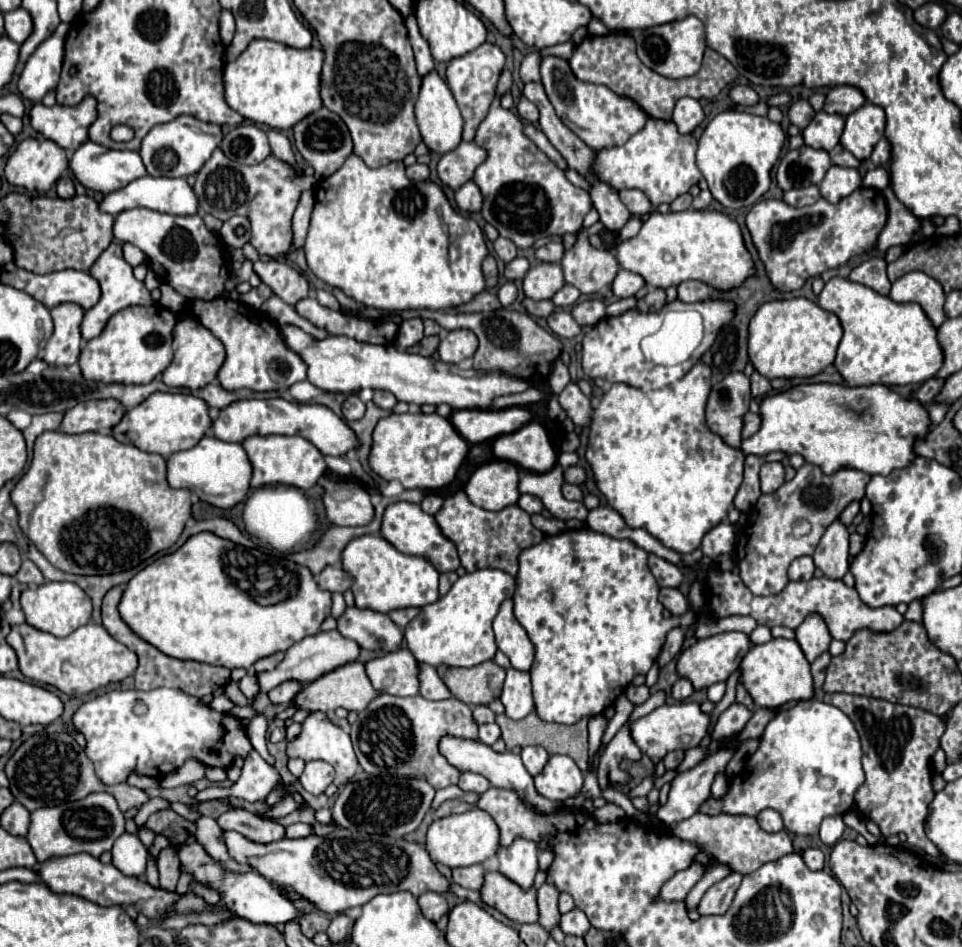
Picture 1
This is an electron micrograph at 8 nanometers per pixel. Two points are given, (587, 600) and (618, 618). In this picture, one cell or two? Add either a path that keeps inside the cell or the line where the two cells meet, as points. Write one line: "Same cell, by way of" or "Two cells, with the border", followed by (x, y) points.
Same cell, by way of (600, 614)

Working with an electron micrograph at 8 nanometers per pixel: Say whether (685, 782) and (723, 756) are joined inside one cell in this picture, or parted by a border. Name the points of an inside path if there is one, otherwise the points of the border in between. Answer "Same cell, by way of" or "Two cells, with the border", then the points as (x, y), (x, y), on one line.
Same cell, by way of (684, 781)

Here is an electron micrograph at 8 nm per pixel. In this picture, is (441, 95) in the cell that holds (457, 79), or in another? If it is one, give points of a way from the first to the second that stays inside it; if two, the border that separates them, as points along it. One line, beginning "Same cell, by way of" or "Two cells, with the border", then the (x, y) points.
Two cells, with the border (446, 80), (464, 118), (463, 140)

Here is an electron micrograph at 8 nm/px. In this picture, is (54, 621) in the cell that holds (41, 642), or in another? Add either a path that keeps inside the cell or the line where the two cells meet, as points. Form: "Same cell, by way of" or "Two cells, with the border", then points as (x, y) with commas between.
Two cells, with the border (26, 622), (32, 625), (32, 627), (40, 629), (40, 631), (45, 631), (62, 638), (67, 637), (76, 629), (92, 621)

